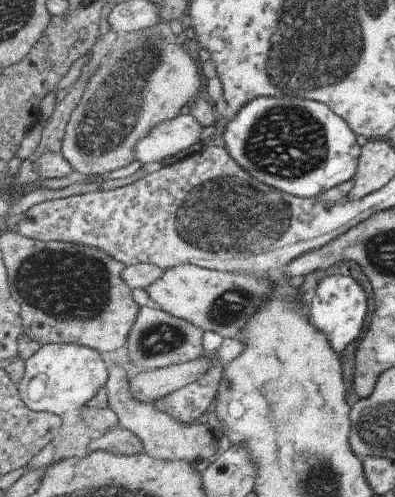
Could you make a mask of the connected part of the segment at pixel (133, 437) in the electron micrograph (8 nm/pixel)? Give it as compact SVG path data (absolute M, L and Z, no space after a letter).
M118 427L110 433L103 433L94 439L89 447L88 454L98 450L110 450L115 454L137 456L146 453L143 439L132 430Z

